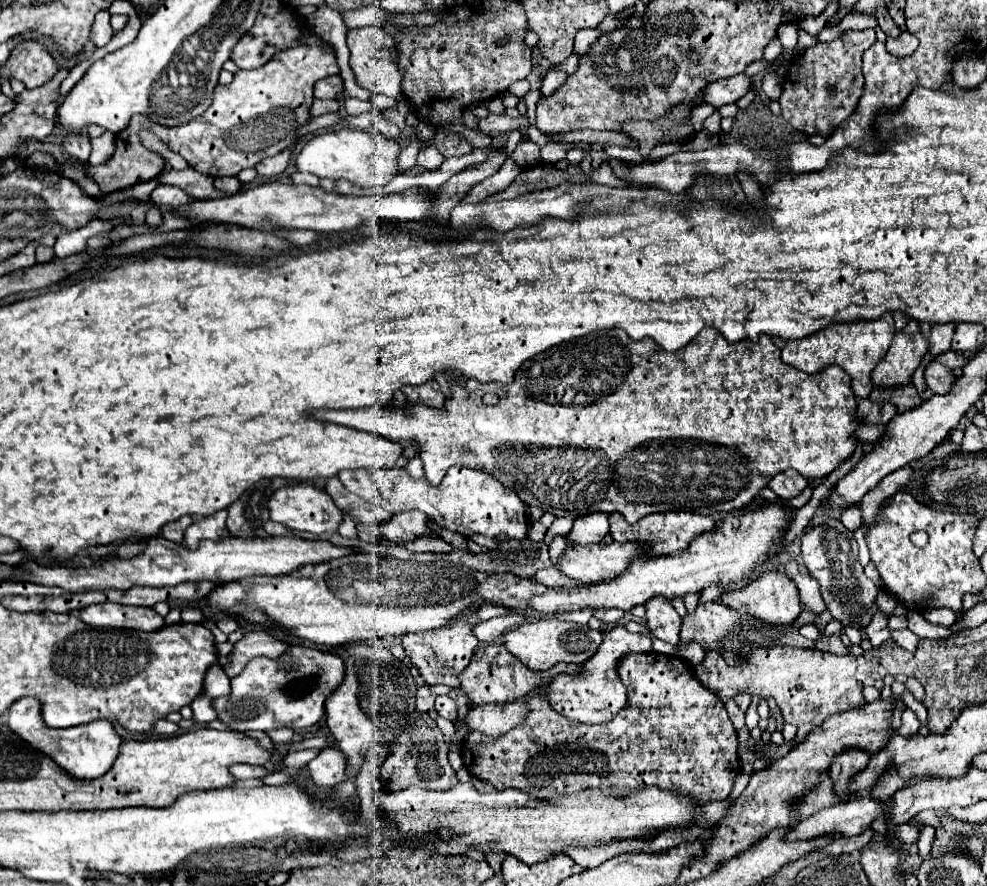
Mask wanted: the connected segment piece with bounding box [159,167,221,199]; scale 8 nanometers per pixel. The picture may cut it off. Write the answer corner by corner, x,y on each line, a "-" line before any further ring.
191,167
183,169
183,171
171,169
169,173
159,175
159,183
181,187
183,191
187,191
189,195
199,197
199,199
217,199
217,197
221,197
213,191
213,177
203,175
203,173
199,173

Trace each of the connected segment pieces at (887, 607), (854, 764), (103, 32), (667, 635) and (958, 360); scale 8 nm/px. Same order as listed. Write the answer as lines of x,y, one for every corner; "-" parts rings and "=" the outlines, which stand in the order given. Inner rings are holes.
881,590
877,596
876,604
882,611
891,613
897,605
897,599
890,593
=
845,751
841,753
841,757
837,755
829,771
829,777
833,779
833,791
837,795
849,797
849,781
861,769
865,769
867,761
869,761
869,755
865,751
=
99,11
95,15
95,21
91,25
91,33
89,39
95,47
105,47
109,43
109,39
113,37
113,29
109,25
109,11
=
653,597
645,603
645,617
647,617
647,629
653,633
653,637
677,645
679,643
679,631
681,631
681,617
671,607
671,603
663,597
=
949,351
949,353
943,353
941,357
937,357
937,361
939,361
939,363
943,363
945,367
949,367
949,369
963,367
963,365
967,363
967,359
965,359
963,355
959,355
959,353
953,353
953,351

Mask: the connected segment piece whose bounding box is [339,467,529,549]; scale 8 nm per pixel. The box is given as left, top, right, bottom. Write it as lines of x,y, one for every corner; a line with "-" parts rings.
453,467
441,481
433,487
425,477
413,479
403,469
359,469
359,471
341,471
341,483
347,491
365,499
369,505
383,507
389,513
403,513
419,509
427,513
439,527
461,533
463,537
475,541
485,549
495,549
507,539
525,539
527,537
527,515
525,505
513,489
503,487
499,481
489,477
483,471
469,467

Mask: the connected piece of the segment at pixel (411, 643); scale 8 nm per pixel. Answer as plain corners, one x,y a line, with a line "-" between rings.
455,619
453,625
425,631
425,633
413,633
413,635
403,635
401,645
405,649
405,655
411,659
411,663
419,669
419,675
425,679
427,685
449,685
449,687
459,687
459,673
469,665
477,639
471,633
471,625
465,623
465,619

